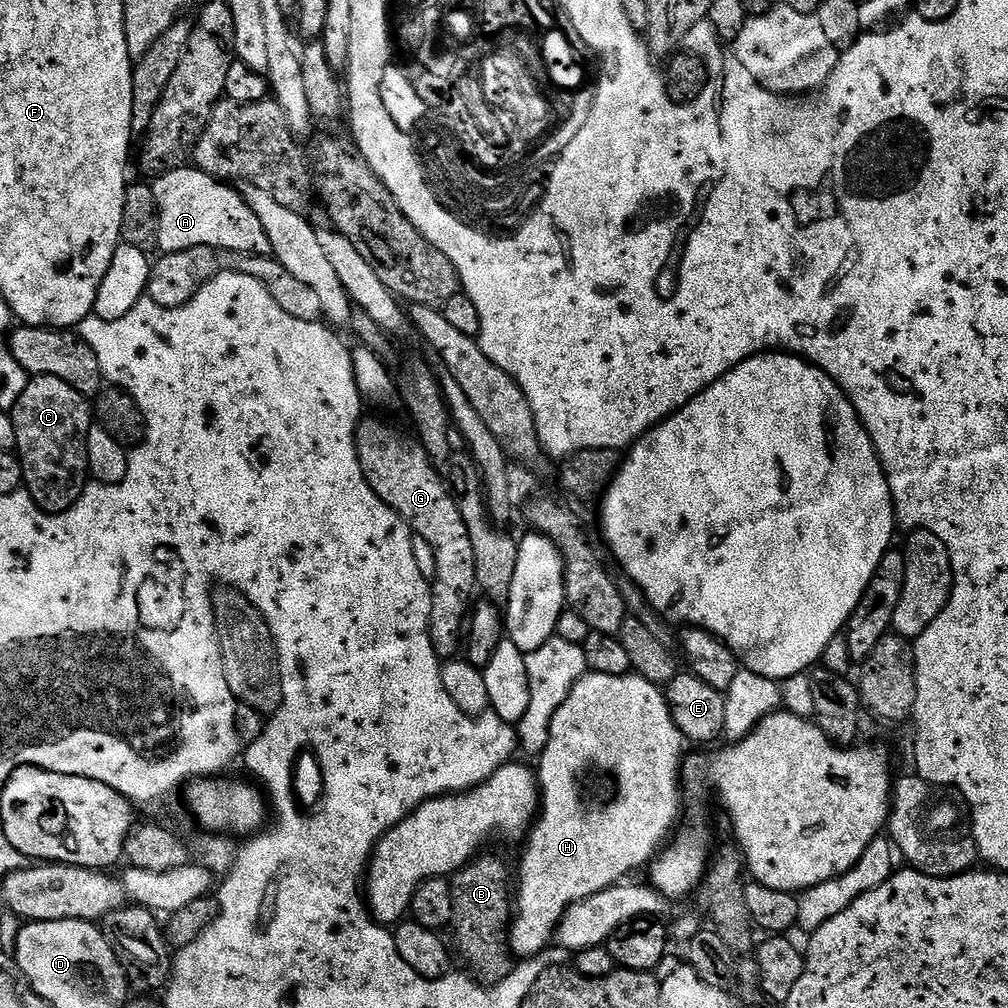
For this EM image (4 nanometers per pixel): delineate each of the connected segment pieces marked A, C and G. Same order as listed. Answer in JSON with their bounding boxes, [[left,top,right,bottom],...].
[[152,166,271,256],[10,376,94,514],[356,419,477,658]]

